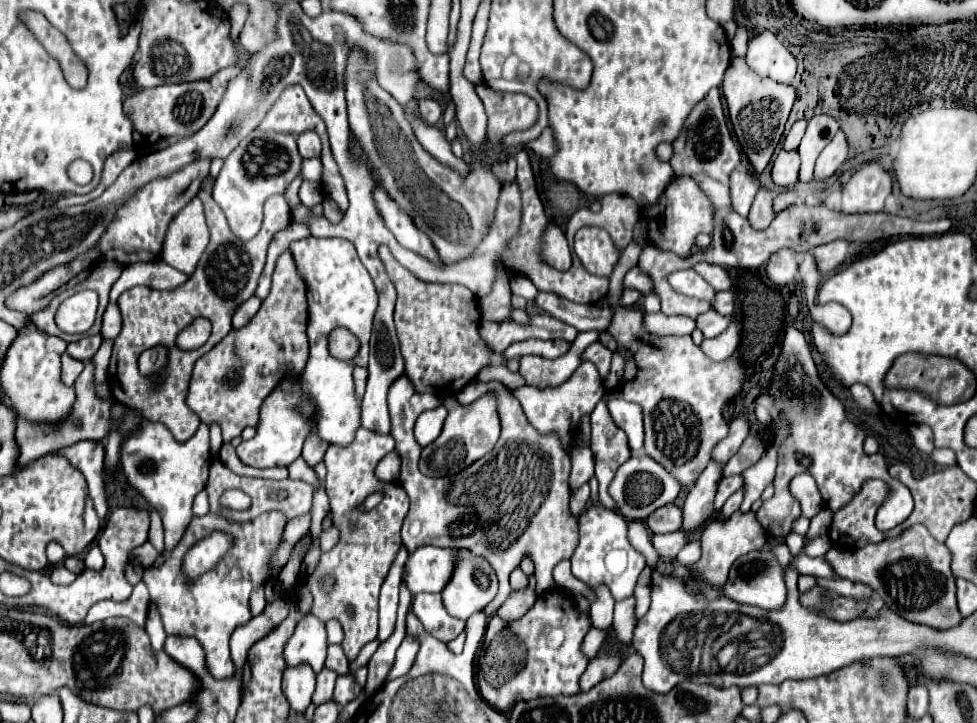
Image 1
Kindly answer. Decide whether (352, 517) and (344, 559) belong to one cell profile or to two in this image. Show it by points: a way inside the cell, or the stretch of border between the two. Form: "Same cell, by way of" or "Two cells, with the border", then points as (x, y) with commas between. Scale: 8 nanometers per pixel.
Same cell, by way of (343, 547)

